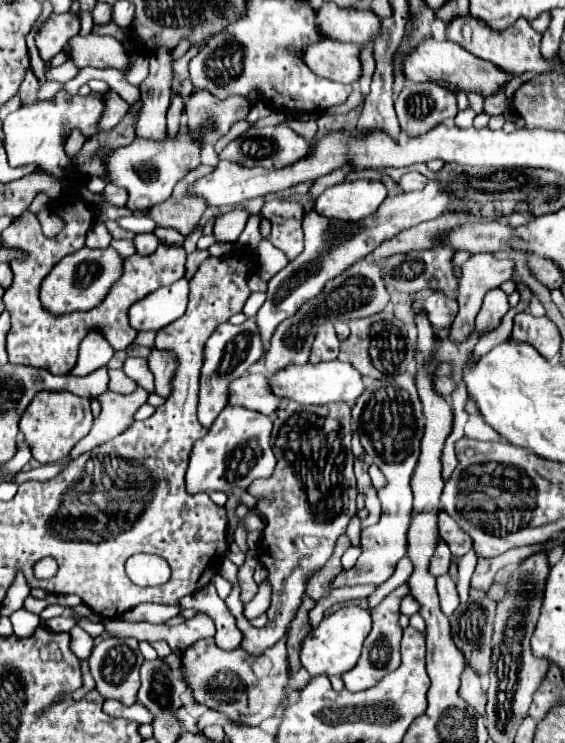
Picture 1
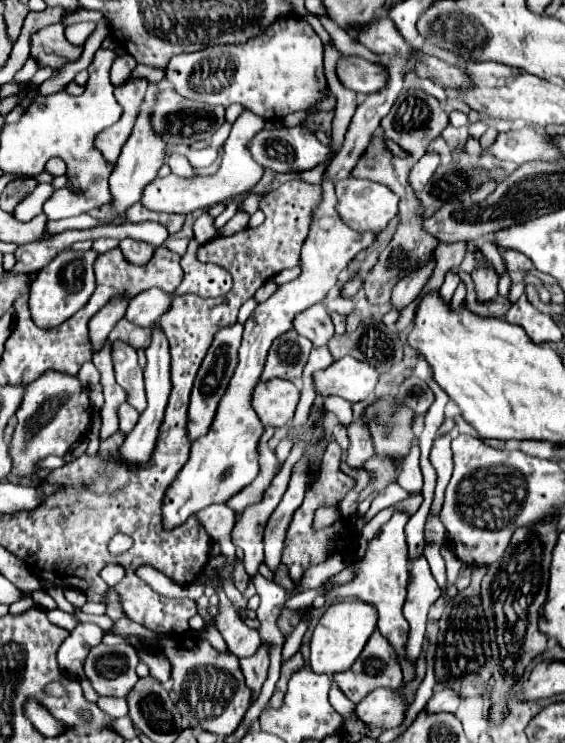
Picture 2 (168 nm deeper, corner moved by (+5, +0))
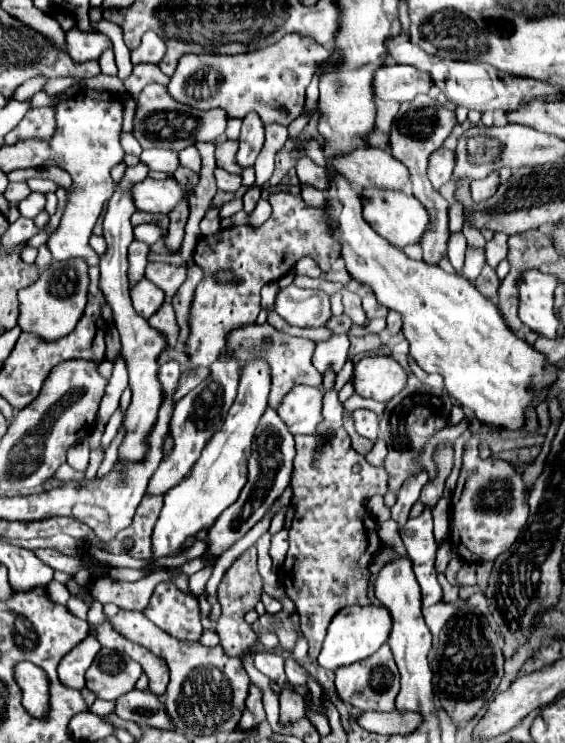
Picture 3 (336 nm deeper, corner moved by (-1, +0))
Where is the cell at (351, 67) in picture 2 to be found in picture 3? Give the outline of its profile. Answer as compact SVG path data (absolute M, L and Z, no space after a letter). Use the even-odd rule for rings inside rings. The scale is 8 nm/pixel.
M385 60L385 66L375 74L375 96L399 104L413 100L417 94L427 94L433 86L433 78L427 72L391 60Z

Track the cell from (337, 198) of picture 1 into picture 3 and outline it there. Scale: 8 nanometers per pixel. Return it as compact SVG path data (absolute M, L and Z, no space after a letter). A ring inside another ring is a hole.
M367 188L363 190L363 196L365 196L363 216L379 236L383 236L387 242L391 242L397 248L405 248L405 246L421 242L429 226L429 214L415 196L405 192L393 192L393 190L385 192L381 188Z

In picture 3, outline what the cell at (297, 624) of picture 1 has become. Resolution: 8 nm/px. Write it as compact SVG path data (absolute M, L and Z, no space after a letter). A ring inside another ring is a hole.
M285 690L285 692L281 692L279 702L281 702L279 722L281 722L283 726L293 724L293 722L297 722L299 718L305 716L305 700L303 700L299 694L295 694L295 692L291 692L291 690Z

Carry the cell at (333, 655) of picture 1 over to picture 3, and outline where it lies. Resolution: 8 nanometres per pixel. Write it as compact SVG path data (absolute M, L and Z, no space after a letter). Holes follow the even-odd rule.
M345 606L337 616L333 616L327 636L319 654L319 666L325 670L337 670L339 666L347 666L359 662L371 654L375 654L391 634L391 616L385 606Z

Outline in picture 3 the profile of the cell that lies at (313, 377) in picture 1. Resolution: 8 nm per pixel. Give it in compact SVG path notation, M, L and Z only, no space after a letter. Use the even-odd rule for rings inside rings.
M363 358L353 374L355 392L363 398L389 402L407 384L407 370L393 358Z

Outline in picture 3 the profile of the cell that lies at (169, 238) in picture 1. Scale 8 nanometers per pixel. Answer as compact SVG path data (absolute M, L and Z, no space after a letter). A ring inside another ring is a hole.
M141 224L135 228L135 238L151 246L163 238L163 230L157 224Z

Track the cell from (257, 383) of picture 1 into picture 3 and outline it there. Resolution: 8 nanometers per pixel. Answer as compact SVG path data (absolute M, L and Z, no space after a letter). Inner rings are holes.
M297 386L293 388L277 408L277 414L287 424L291 434L315 434L323 422L321 414L323 392L319 388Z

